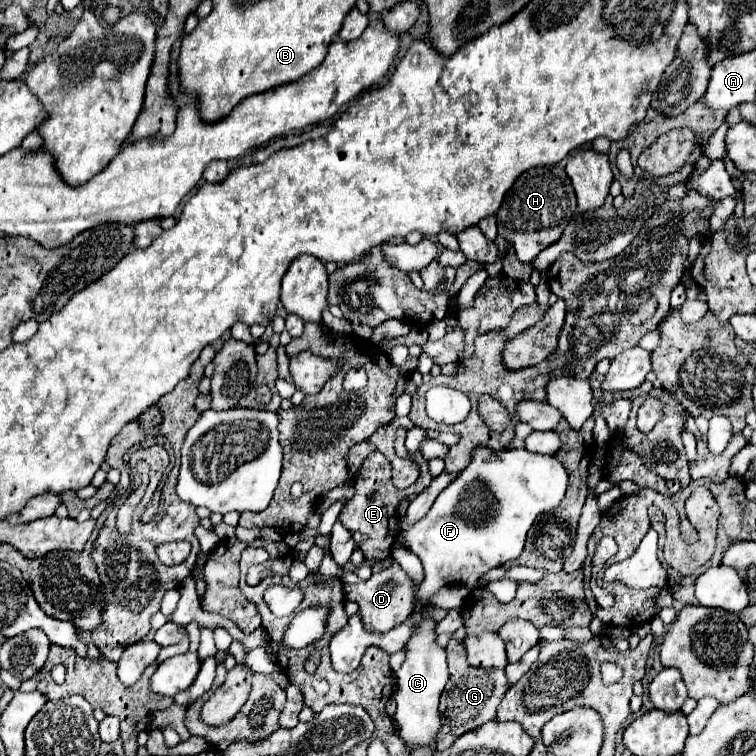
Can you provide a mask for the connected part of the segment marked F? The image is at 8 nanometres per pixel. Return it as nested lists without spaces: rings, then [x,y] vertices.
[[[476,447],[476,449],[472,451],[472,459],[470,459],[470,463],[466,465],[466,469],[454,479],[454,483],[450,483],[450,487],[446,487],[446,491],[442,491],[442,493],[438,495],[438,499],[434,501],[434,505],[432,505],[432,509],[428,511],[428,515],[426,515],[420,523],[416,523],[416,525],[406,533],[406,537],[404,537],[404,545],[406,545],[408,549],[412,549],[412,553],[416,553],[416,555],[420,557],[420,561],[424,563],[424,573],[426,573],[426,577],[424,577],[424,581],[422,581],[420,597],[428,601],[428,599],[430,599],[440,587],[444,587],[444,585],[466,585],[468,589],[474,589],[474,587],[476,587],[476,581],[478,581],[488,569],[500,567],[500,565],[504,565],[506,561],[518,559],[520,553],[522,553],[522,549],[524,549],[526,533],[530,531],[532,523],[536,521],[536,517],[538,517],[542,511],[554,509],[554,507],[558,507],[558,505],[562,503],[564,493],[566,493],[566,487],[568,487],[568,473],[566,473],[566,469],[562,467],[562,463],[556,459],[556,455],[538,455],[538,453],[530,453],[530,451],[526,451],[526,449],[502,449],[502,451],[492,451],[490,447]]]

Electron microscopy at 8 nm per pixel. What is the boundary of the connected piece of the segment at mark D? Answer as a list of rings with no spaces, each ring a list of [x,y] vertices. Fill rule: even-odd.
[[[396,561],[388,569],[374,573],[368,581],[362,581],[356,575],[348,573],[342,577],[342,583],[344,583],[346,599],[356,601],[360,605],[362,621],[364,621],[366,629],[372,633],[384,633],[384,631],[404,623],[416,607],[416,603],[414,603],[414,591],[416,591],[414,581],[406,575],[406,571],[402,571],[402,567]]]

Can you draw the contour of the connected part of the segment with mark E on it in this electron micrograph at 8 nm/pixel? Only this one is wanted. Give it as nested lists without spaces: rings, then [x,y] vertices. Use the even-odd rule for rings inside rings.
[[[400,427],[395,435],[395,452],[401,458],[410,458],[417,461],[420,467],[420,476],[417,483],[405,490],[396,489],[394,483],[390,481],[390,463],[386,461],[386,457],[382,453],[372,453],[368,455],[368,459],[362,463],[356,479],[354,479],[354,497],[350,501],[346,501],[342,513],[338,519],[342,519],[342,525],[350,531],[360,531],[362,533],[362,541],[360,541],[360,549],[364,553],[364,557],[368,561],[384,561],[386,557],[390,557],[392,545],[396,543],[398,537],[398,523],[394,521],[396,517],[396,507],[398,503],[408,497],[408,495],[418,495],[421,493],[432,480],[431,473],[428,468],[428,461],[420,455],[414,453],[410,455],[405,447],[407,429]]]

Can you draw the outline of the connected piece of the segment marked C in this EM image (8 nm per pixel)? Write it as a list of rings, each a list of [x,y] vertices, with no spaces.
[[[424,619],[416,625],[416,633],[406,643],[406,661],[394,673],[394,699],[398,703],[394,721],[398,727],[398,735],[408,751],[414,751],[416,747],[434,747],[442,729],[438,701],[448,681],[448,665],[446,651],[436,645],[436,635],[432,631],[434,625],[436,623],[432,619]]]

